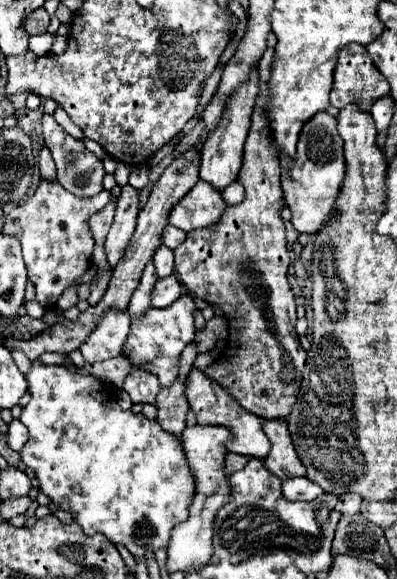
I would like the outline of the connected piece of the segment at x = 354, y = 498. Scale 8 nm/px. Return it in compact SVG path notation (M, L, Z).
M344 494L344 496L338 496L338 504L334 510L338 510L344 516L352 516L360 512L360 502L362 498L358 494Z

